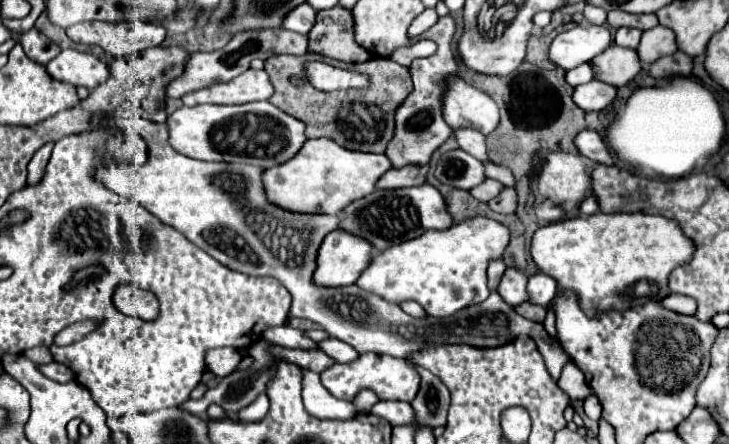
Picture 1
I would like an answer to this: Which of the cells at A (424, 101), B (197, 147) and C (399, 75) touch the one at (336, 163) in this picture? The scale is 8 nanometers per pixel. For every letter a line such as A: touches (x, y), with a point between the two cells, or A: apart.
A: touches (388, 159)
B: touches (286, 160)
C: touches (344, 146)

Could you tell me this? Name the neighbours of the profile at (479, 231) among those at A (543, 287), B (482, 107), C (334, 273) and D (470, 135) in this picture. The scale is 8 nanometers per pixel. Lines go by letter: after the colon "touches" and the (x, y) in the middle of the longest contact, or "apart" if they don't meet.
A: apart
B: apart
C: touches (364, 268)
D: apart

